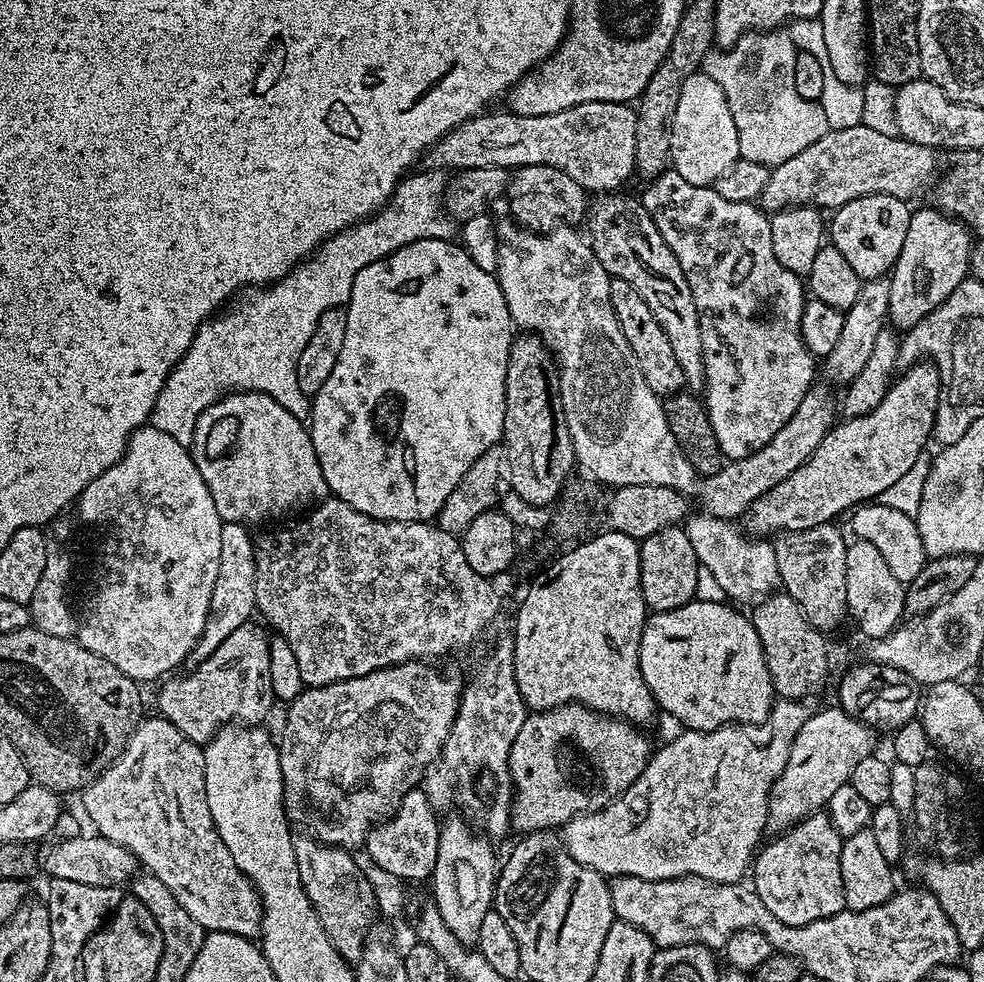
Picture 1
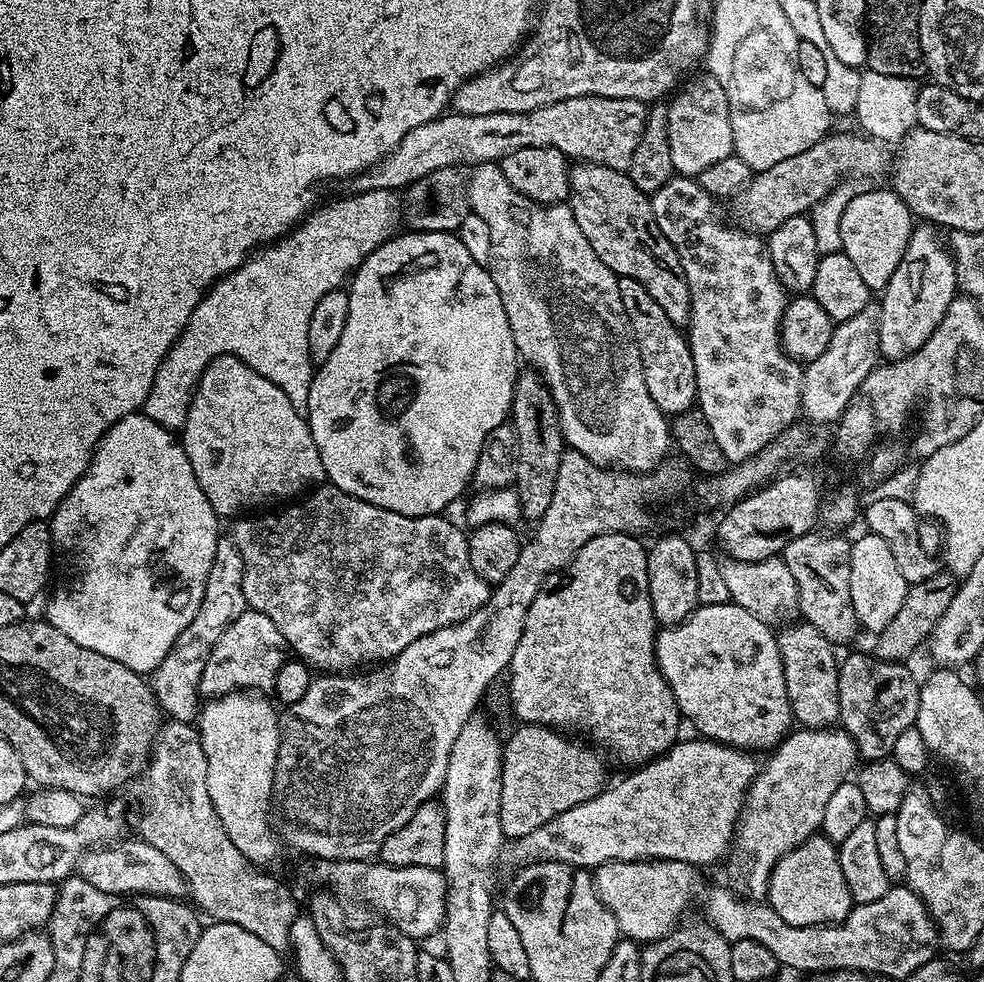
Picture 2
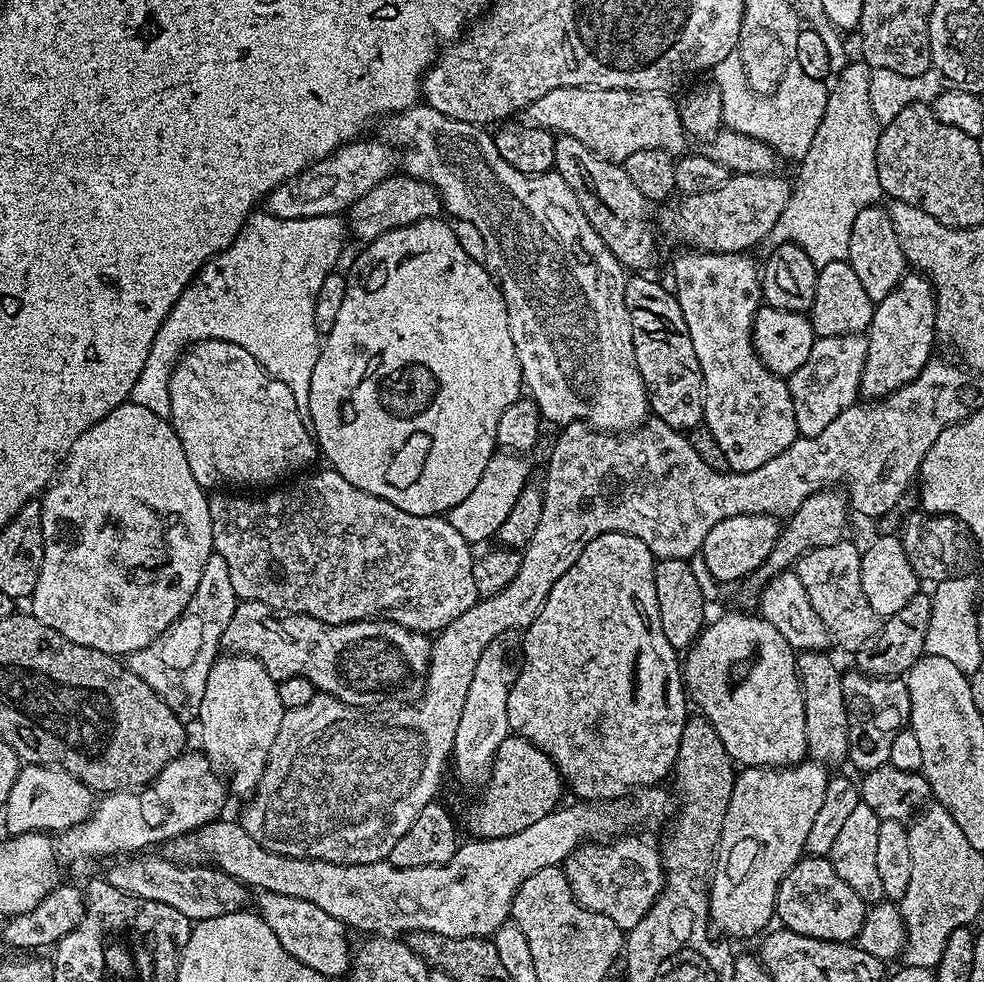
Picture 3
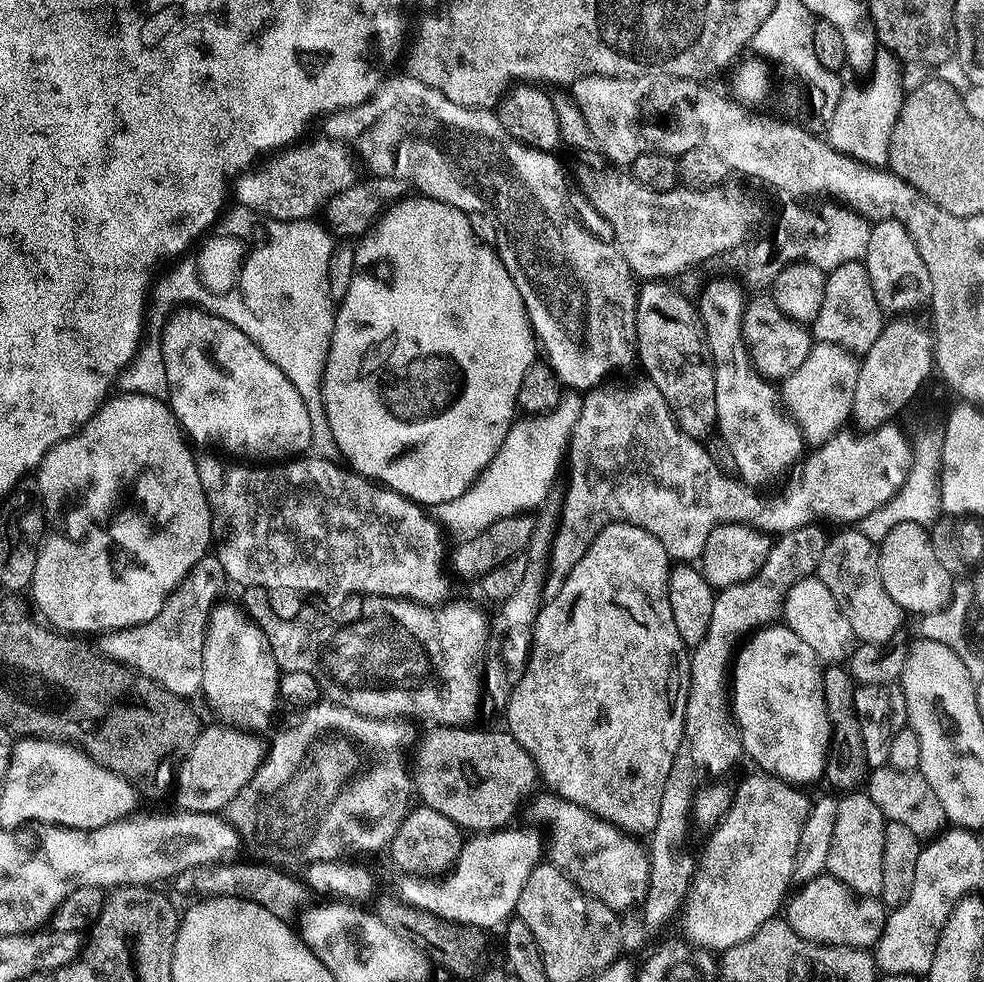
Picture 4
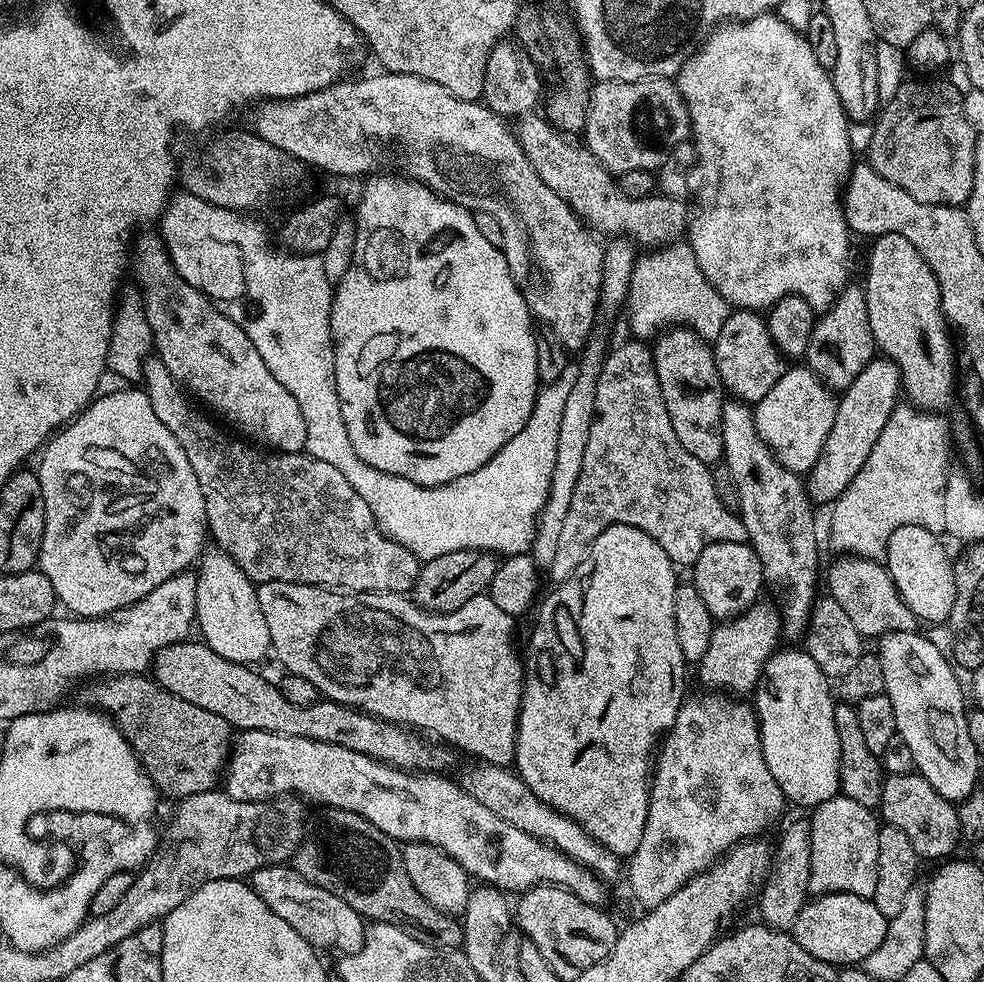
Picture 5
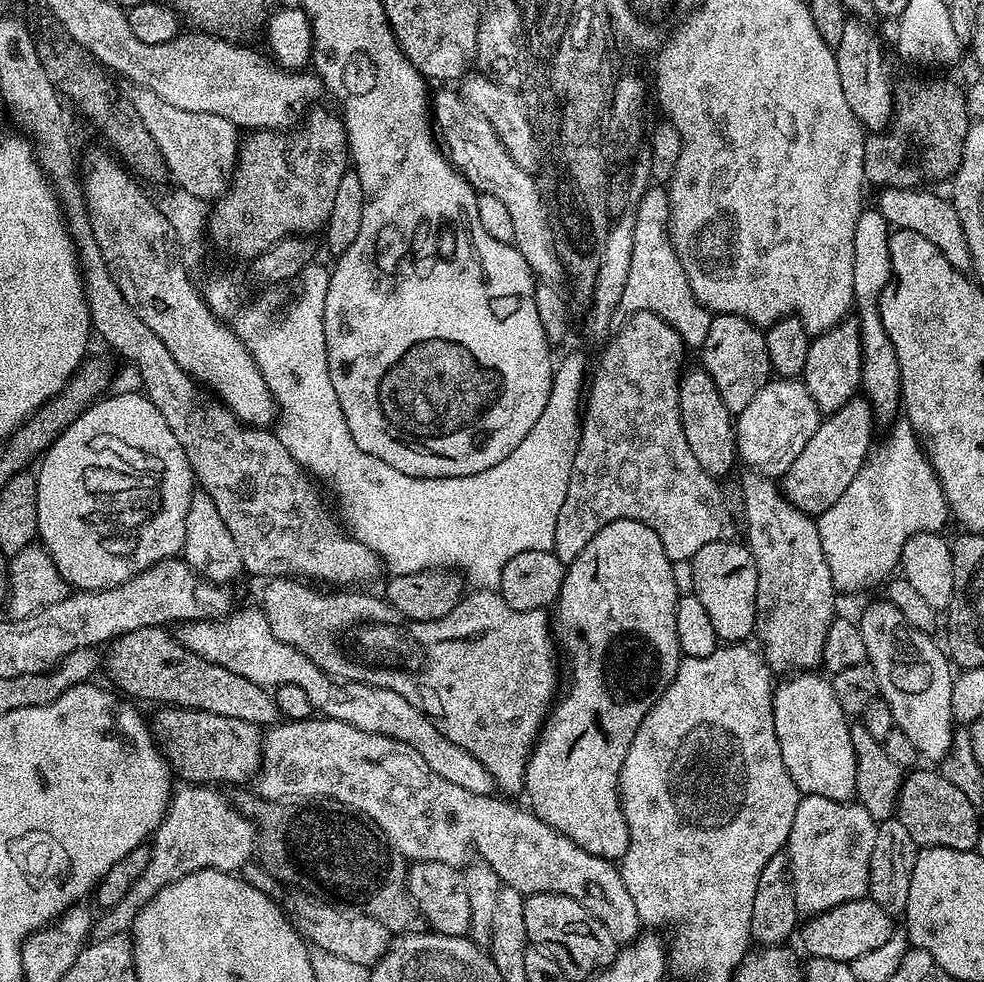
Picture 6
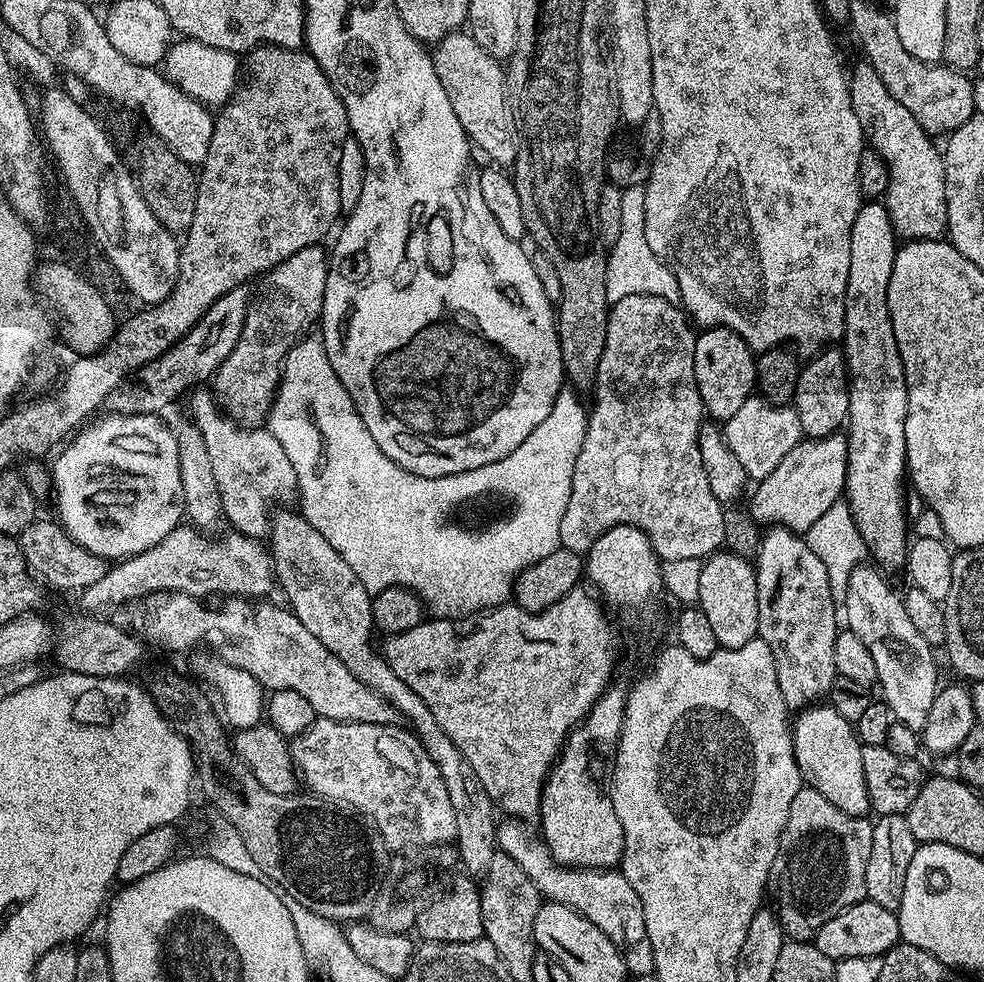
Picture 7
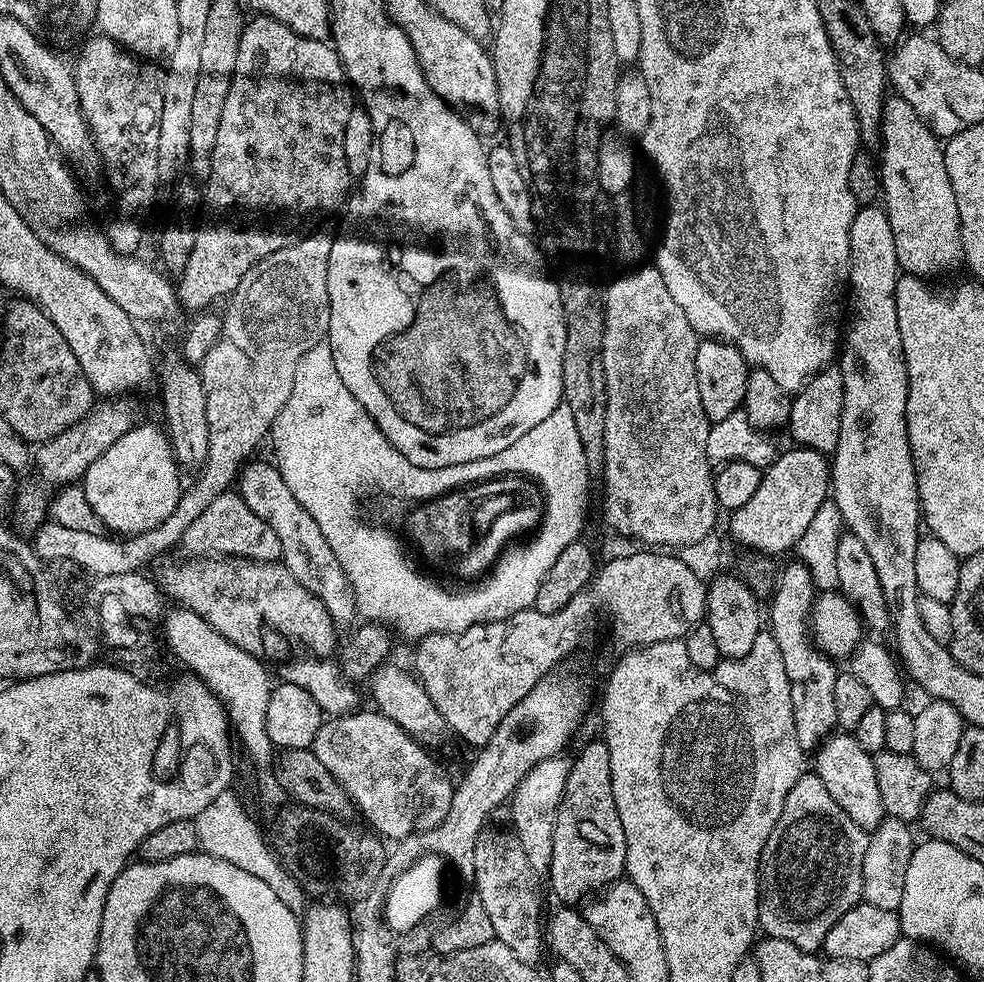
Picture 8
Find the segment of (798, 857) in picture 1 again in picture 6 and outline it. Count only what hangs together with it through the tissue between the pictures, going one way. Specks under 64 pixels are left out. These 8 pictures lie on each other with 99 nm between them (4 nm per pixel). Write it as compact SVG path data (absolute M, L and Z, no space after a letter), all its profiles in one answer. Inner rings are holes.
M865 898L851 900L825 912L819 912L816 916L807 917L799 929L798 940L800 936L809 957L851 962L862 958L862 954L870 954L870 950L882 946L886 938L890 938L893 930L893 917L888 916L886 910L882 910L882 906L875 904L871 898Z

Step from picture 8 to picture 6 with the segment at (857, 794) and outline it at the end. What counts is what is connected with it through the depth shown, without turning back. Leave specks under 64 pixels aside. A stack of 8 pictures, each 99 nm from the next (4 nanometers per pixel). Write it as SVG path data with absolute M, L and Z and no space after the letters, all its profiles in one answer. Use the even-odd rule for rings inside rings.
M815 671L789 675L775 685L772 693L774 734L782 750L782 762L794 782L794 786L805 796L821 796L831 800L851 801L856 794L856 759L854 746L850 742L850 720L845 716L838 698L834 698L831 679L824 680Z

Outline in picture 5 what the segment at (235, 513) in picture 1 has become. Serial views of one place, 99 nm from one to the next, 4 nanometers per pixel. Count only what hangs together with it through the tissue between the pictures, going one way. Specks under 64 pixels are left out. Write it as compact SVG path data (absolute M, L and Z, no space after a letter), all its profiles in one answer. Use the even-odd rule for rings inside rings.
M155 238L140 252L140 257L135 257L134 268L136 264L136 280L144 287L144 296L142 295L142 307L146 318L148 319L148 331L151 339L154 341L154 348L158 351L158 358L163 361L166 370L170 370L170 374L174 379L179 380L185 389L196 391L195 399L197 401L205 400L213 413L221 412L226 419L232 424L237 424L241 428L245 437L251 438L253 441L259 442L265 449L279 450L282 452L302 452L304 451L304 443L308 435L306 434L306 422L302 418L302 410L298 410L298 402L294 402L294 394L290 394L290 390L286 390L286 386L282 386L282 382L278 382L278 378L274 378L274 374L270 374L270 370L266 366L266 362L262 362L262 354L258 354L258 350L254 346L254 342L250 342L250 338L242 329L229 318L227 314L220 311L203 292L199 292L194 286L190 286L186 281L176 273L176 266L172 263L169 249L166 247L163 239Z

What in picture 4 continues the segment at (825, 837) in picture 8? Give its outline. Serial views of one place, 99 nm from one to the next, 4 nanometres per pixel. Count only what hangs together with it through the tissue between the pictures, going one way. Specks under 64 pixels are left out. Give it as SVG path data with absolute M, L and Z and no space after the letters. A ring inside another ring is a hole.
M857 790L841 795L836 801L834 832L826 854L827 875L842 882L859 896L879 897L882 890L882 842L885 823L882 810L874 806L867 791Z

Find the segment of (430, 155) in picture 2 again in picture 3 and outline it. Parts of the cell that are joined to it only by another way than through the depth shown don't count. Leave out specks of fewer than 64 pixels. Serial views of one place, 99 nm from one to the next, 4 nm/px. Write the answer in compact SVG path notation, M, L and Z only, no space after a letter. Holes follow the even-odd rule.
M558 87L557 90L550 90L549 94L544 94L542 98L538 98L531 104L530 107L525 109L525 119L532 124L535 128L546 128L556 134L570 136L576 138L583 145L586 145L592 152L598 154L604 160L608 160L612 163L623 164L627 160L628 156L631 156L635 152L646 149L664 149L671 154L681 153L684 149L684 138L686 139L686 131L682 124L682 118L680 116L681 109L677 104L677 101L672 100L672 96L665 92L640 92L640 91L628 91L625 88L574 88L574 87ZM355 140L341 145L332 155L309 164L299 176L280 184L273 191L274 198L265 197L265 211L269 215L284 219L345 213L358 198L364 197L374 186L393 175L398 166L398 152L391 143L388 145L382 142L362 141Z

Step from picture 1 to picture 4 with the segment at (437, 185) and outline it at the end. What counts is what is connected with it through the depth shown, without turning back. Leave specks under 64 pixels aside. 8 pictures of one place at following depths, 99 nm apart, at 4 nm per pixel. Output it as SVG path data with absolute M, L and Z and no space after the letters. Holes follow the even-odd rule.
M230 208L199 241L196 257L181 272L172 272L161 282L160 293L156 301L154 296L146 312L146 332L152 335L152 340L141 339L135 355L121 369L119 391L134 396L167 397L164 359L156 337L163 332L164 321L170 315L168 304L191 302L238 326L238 330L294 382L294 390L302 394L302 402L306 402L310 414L315 455L335 457L336 442L324 408L324 367L336 321L328 281L333 233L321 223L315 224L312 218L280 221L252 209Z

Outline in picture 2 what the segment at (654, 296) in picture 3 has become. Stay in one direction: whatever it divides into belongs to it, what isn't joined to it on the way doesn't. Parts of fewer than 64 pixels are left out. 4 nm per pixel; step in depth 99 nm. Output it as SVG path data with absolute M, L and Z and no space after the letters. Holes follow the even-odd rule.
M625 276L618 279L618 294L622 298L622 311L632 329L632 339L638 346L638 354L642 358L642 370L646 378L646 390L650 390L650 398L669 417L676 416L697 403L696 375L694 374L694 358L688 345L685 333L670 318L650 294L646 294L646 286L642 282L634 282L634 278Z

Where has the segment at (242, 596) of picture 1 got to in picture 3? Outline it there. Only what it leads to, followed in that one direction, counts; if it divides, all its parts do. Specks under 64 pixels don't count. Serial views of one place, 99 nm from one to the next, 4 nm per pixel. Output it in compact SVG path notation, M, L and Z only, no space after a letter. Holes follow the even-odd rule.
M214 554L206 562L204 573L198 582L198 590L194 590L184 613L169 628L162 630L162 634L154 638L154 642L150 642L142 650L128 653L126 657L126 667L138 674L138 678L142 678L142 682L146 682L150 690L154 690L154 694L158 694L158 698L162 698L162 702L170 706L170 710L174 710L176 717L182 721L191 722L199 717L202 694L206 694L206 678L210 678L210 670L222 648L220 639L226 626L230 626L230 618L234 618L237 603L234 582L230 582L230 566L226 566L226 558Z

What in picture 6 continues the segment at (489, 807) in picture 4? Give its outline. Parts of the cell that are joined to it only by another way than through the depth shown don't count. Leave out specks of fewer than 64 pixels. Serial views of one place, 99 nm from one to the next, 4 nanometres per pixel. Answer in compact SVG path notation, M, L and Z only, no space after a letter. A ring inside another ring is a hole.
M164 626L143 628L128 632L124 636L118 636L111 641L106 652L106 668L108 664L108 676L117 684L125 697L133 701L157 700L160 706L175 706L178 708L195 708L197 712L209 712L210 714L222 714L226 718L242 718L242 722L272 726L281 719L281 712L276 705L276 697L269 689L250 682L250 678L242 678L242 674L234 674L226 670L226 666L218 666L206 658L192 652L187 643L179 644L168 633Z

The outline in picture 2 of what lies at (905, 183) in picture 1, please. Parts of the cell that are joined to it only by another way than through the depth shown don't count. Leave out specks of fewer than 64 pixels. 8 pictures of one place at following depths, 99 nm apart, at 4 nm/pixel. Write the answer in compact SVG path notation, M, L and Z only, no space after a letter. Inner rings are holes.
M835 132L823 136L814 146L810 146L810 150L802 150L802 154L785 158L783 162L778 162L778 166L770 166L770 170L755 173L749 184L731 201L732 212L736 215L735 223L757 234L773 232L778 230L778 226L782 226L782 222L786 222L786 218L811 213L813 206L822 202L822 198L835 192L849 178L856 178L852 176L880 176L889 171L890 152L887 152L889 149L879 140L865 134L855 136L852 132Z

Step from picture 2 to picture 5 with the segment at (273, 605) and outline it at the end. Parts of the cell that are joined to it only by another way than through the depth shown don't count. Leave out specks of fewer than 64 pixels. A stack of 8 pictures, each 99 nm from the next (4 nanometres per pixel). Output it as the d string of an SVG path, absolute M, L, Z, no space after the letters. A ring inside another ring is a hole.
M159 358L145 359L142 390L150 398L150 406L154 406L154 414L158 414L162 426L166 426L170 430L170 434L174 434L174 438L178 438L178 446L182 446L182 450L186 450L186 458L190 458L190 470L194 470L194 478L198 478L198 486L202 486L202 498L206 502L206 518L208 519L207 531L210 533L211 539L213 536L220 543L217 544L219 551L230 554L232 559L236 561L236 565L257 585L266 582L298 582L299 584L323 586L329 590L399 592L401 594L407 593L411 589L413 582L416 580L416 575L420 572L421 561L417 560L416 556L406 546L390 539L385 532L381 532L376 527L376 519L370 510L370 506L366 506L366 498L362 498L362 494L358 494L358 490L354 490L354 486L350 486L350 482L346 482L346 474L342 474L342 470L334 470L334 466L330 466L330 462L322 462L318 458L309 456L305 451L265 450L247 439L239 438L240 440L235 440L230 433L223 432L211 420L211 418L213 419L211 415L208 415L209 417L203 416L195 408L197 405L191 399L188 401L184 397L186 392L180 381L173 378L170 370L166 370L166 366Z

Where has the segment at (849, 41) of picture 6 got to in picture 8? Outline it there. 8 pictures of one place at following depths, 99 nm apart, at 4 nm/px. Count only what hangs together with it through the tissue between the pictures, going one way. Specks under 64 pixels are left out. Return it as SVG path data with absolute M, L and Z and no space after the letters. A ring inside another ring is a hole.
M892 94L885 99L878 151L882 207L890 218L890 230L894 230L894 250L901 269L909 276L933 278L961 267L964 247L958 198L954 198L954 186L946 174L941 141L901 96Z

